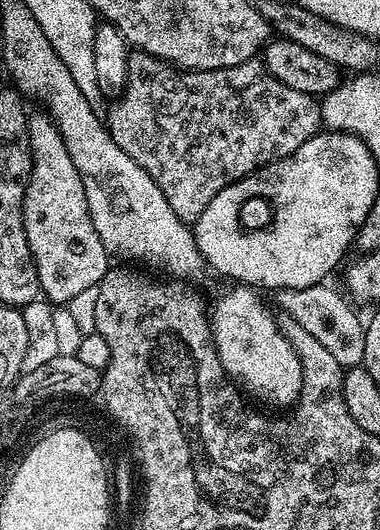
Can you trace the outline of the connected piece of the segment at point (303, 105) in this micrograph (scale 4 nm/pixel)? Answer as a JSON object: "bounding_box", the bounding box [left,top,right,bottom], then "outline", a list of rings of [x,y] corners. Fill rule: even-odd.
{"bounding_box":[105,49,321,225],"outline":[[[135,49],[128,57],[126,93],[127,99],[117,100],[111,112],[105,115],[113,141],[153,177],[161,193],[165,193],[169,209],[188,225],[205,213],[205,205],[209,205],[221,189],[252,175],[266,163],[288,159],[321,130],[320,100],[313,95],[297,93],[297,89],[289,89],[289,85],[281,85],[258,58],[225,69],[189,71]]]}

